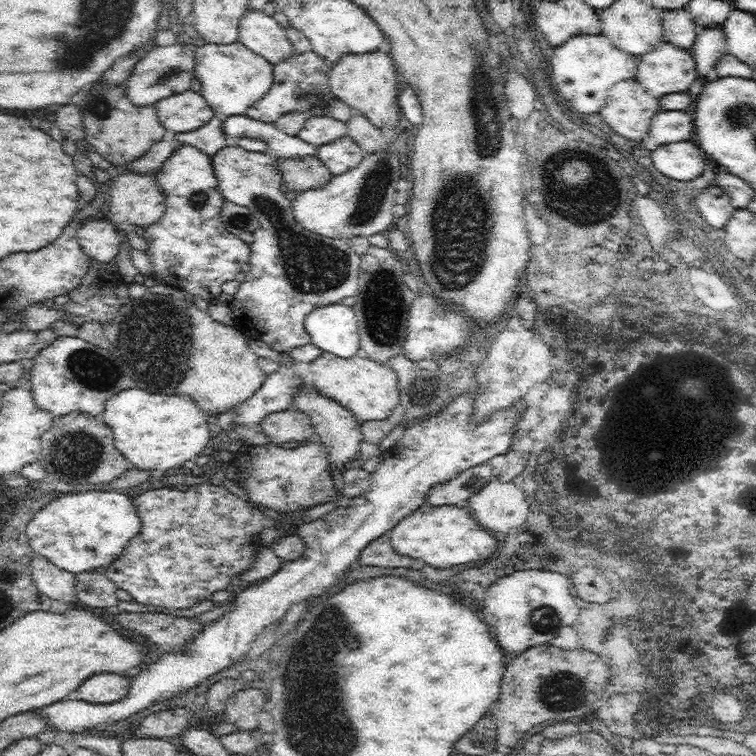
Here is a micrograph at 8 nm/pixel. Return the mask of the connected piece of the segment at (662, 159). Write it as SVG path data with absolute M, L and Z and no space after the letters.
M677 142L658 146L654 152L656 165L670 174L670 178L682 178L688 182L690 178L698 178L702 174L705 153L698 144L692 142Z

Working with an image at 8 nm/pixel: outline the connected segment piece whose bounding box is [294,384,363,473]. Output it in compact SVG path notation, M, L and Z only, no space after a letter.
M305 384L300 386L300 392L294 396L294 404L298 410L305 412L311 418L314 428L313 438L323 443L327 448L330 469L338 473L346 462L359 458L359 448L363 441L363 434L360 422L351 410L344 408L327 396L322 396L313 386L306 386Z

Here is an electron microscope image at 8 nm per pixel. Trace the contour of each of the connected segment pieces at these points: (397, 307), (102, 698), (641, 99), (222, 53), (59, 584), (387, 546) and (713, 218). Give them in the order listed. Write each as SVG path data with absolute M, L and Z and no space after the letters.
M370 245L360 255L359 289L353 311L357 318L360 356L388 364L392 356L403 353L410 307L417 295L405 283L406 265L390 247Z
M101 672L85 678L76 692L78 699L92 704L111 704L125 698L131 687L124 674Z
M634 78L618 82L600 110L606 124L628 140L646 140L650 120L660 110L660 100L646 92Z
M239 40L232 44L206 43L194 47L194 58L195 76L202 85L200 94L215 114L246 115L246 110L254 106L274 82L273 65Z
M41 556L30 562L30 569L32 583L40 593L52 600L62 600L66 604L76 600L76 575L59 570Z
M390 531L370 541L361 551L358 562L362 566L386 566L386 568L398 568L398 566L410 566L410 556L398 554L391 545Z
M710 186L702 194L698 194L696 208L702 218L714 228L724 228L737 211L737 208L730 204L730 198L724 189L718 186Z

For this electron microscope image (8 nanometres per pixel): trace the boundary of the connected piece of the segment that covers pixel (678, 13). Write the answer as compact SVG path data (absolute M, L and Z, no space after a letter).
M686 8L661 10L663 38L684 49L691 49L696 42L699 27L694 24Z

